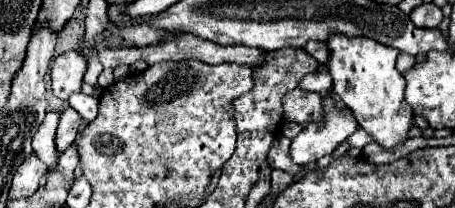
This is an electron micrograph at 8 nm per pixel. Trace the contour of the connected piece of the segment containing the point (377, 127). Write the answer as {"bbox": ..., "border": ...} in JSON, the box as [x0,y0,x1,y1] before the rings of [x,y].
{"bbox":[328,34,414,150],"border":[[[334,34],[334,38],[328,42],[328,48],[328,70],[334,80],[334,92],[352,110],[358,126],[386,150],[408,140],[408,130],[414,124],[414,110],[404,100],[406,82],[396,70],[398,50],[368,38],[342,38],[342,34]]]}

